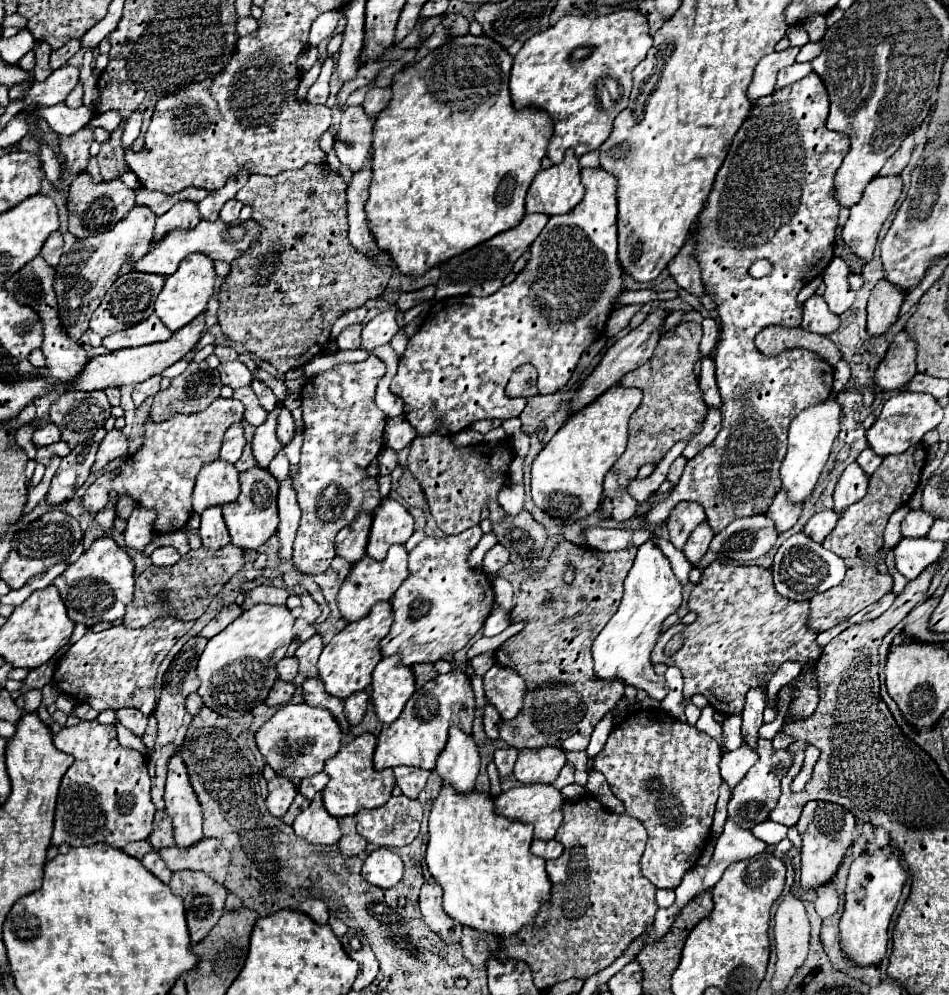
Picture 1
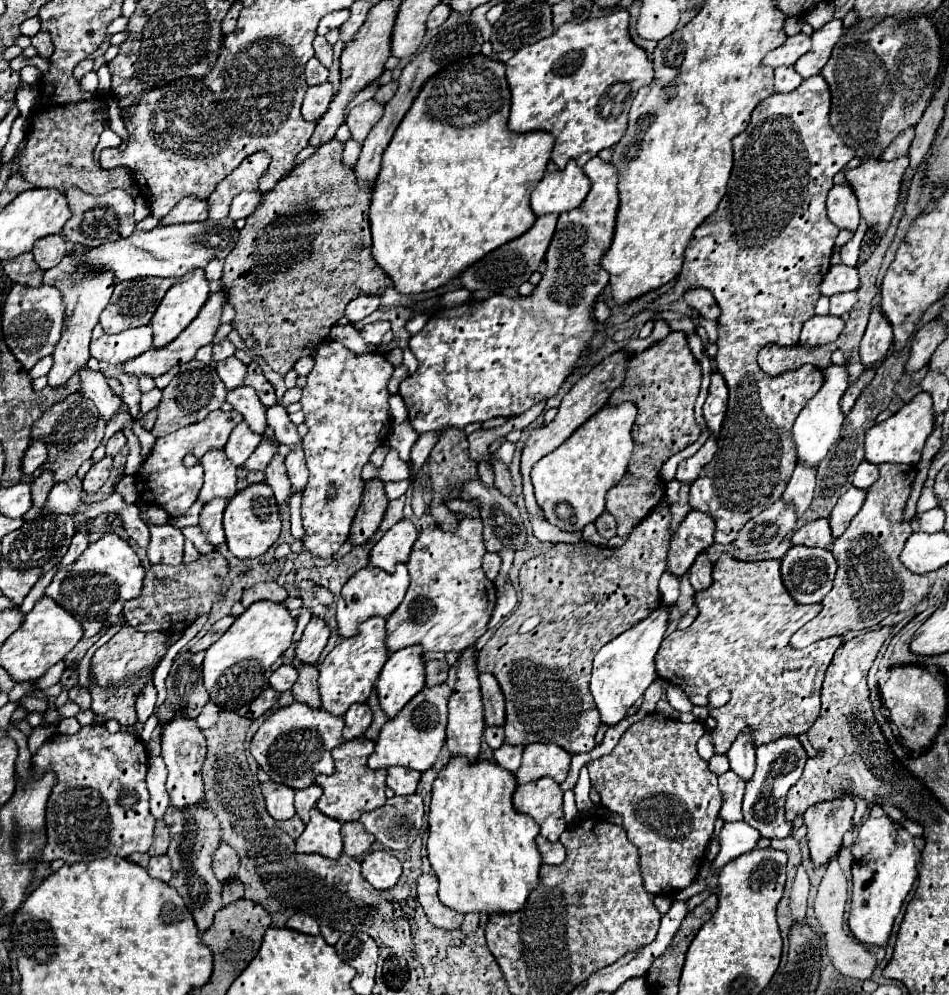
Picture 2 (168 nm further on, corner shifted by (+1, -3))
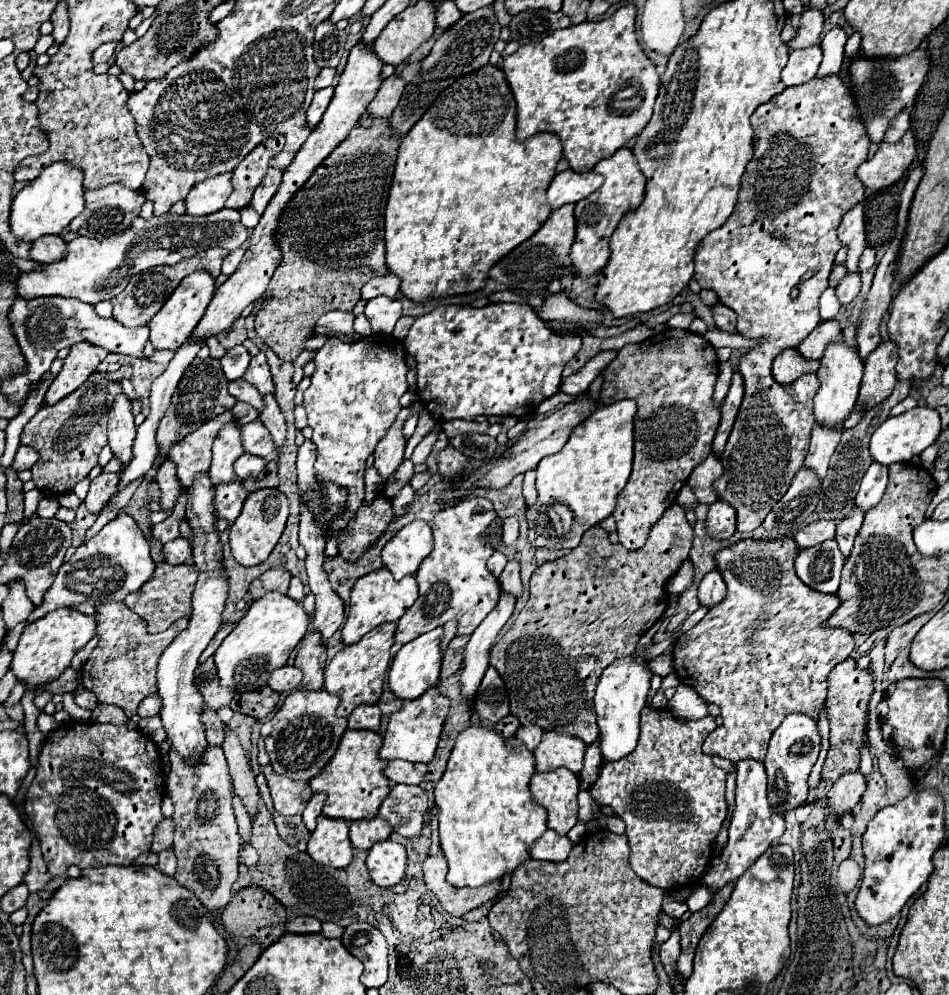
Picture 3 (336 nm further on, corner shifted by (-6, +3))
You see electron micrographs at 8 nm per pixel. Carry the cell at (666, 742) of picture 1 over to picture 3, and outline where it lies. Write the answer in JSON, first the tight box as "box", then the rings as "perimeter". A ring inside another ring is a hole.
{"box":[590,709,726,889],"perimeter":[[[642,709],[640,739],[634,753],[624,759],[604,763],[596,783],[590,787],[590,795],[600,805],[610,805],[616,815],[626,823],[626,835],[630,843],[630,865],[634,873],[654,887],[686,889],[702,879],[702,873],[712,861],[712,849],[716,835],[726,817],[726,771],[716,767],[708,755],[702,753],[702,743],[708,733],[716,729],[714,717],[706,715],[694,721],[682,721],[672,717],[668,709]]]}

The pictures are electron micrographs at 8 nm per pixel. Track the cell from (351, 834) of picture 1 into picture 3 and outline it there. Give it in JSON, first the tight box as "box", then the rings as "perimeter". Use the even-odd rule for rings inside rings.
{"box":[350,817,392,851],"perimeter":[[[380,817],[350,823],[350,841],[356,849],[362,849],[362,851],[368,851],[374,843],[388,839],[390,833],[392,833],[392,827]]]}

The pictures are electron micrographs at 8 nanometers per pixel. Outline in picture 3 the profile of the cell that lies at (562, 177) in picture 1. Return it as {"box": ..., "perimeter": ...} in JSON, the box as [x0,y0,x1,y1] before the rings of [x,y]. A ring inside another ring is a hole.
{"box":[546,169,604,209],"perimeter":[[[566,169],[562,173],[556,173],[546,191],[548,205],[552,209],[558,209],[566,203],[578,203],[580,199],[594,193],[602,183],[604,183],[604,177],[594,171],[576,173],[572,169]]]}

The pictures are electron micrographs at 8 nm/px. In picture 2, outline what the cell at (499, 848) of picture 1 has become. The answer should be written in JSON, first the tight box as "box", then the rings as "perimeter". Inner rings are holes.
{"box":[427,757,541,915],"perimeter":[[[453,757],[439,771],[431,791],[427,853],[439,879],[439,899],[443,905],[463,915],[469,911],[519,911],[527,901],[527,895],[537,887],[541,859],[539,853],[535,853],[535,837],[539,835],[539,825],[531,817],[515,811],[511,801],[515,789],[515,773],[481,757],[475,761]]]}

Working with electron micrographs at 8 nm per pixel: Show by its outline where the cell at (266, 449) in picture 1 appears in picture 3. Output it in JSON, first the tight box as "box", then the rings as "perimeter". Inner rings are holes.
{"box":[234,453,266,481],"perimeter":[[[244,453],[244,455],[234,463],[234,473],[236,473],[236,477],[238,477],[240,481],[244,481],[244,479],[248,479],[248,477],[256,477],[264,467],[266,467],[266,461],[262,461],[262,457]]]}

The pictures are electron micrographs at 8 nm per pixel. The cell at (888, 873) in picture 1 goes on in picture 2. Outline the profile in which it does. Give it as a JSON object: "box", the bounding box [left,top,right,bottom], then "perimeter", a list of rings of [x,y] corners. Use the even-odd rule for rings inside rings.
{"box":[849,817,921,945],"perimeter":[[[867,817],[859,827],[859,835],[853,853],[853,895],[849,911],[849,929],[863,945],[885,945],[893,921],[901,911],[901,905],[917,879],[917,865],[921,861],[921,851],[915,847],[913,837],[907,829],[889,817],[873,819]]]}

